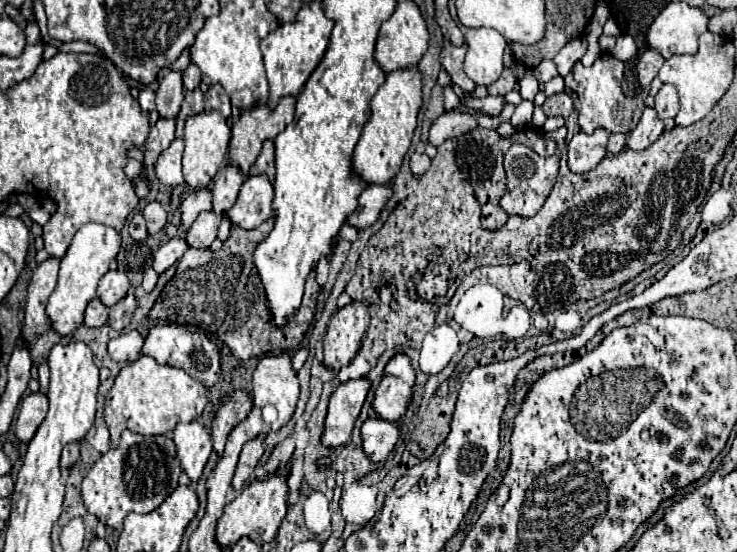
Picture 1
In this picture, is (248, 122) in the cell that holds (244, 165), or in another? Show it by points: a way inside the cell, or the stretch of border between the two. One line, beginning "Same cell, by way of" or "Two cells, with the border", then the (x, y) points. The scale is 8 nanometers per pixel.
Same cell, by way of (244, 144)

